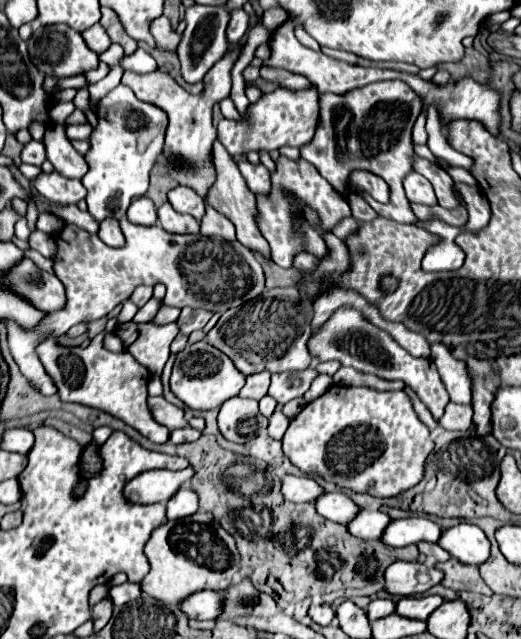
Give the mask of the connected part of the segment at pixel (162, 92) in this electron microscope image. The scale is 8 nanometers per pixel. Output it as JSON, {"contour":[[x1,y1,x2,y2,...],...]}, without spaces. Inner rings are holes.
{"contour":[[236,44,230,48,214,68,204,76,204,90,198,96,188,96,188,92,166,72,154,70,148,74,136,74,136,72,124,72,122,84,130,86,134,94,140,100,146,100,150,104,158,104,168,114,168,128,166,128,166,142,164,142,164,152,162,158,166,162,168,174,184,186,190,186,206,200,212,184,216,182,216,172,214,172,214,162,212,162,212,144,216,140,216,128,212,126,212,106,226,98,232,88,232,66,242,54,242,44]]}

